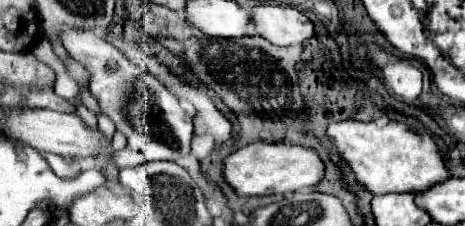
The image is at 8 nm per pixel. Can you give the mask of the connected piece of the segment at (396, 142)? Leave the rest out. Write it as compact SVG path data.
M353 119L329 123L325 129L327 139L337 149L339 161L349 167L355 181L371 195L385 193L415 193L449 179L439 149L427 131L417 131L401 123L377 127L375 123L359 123Z

